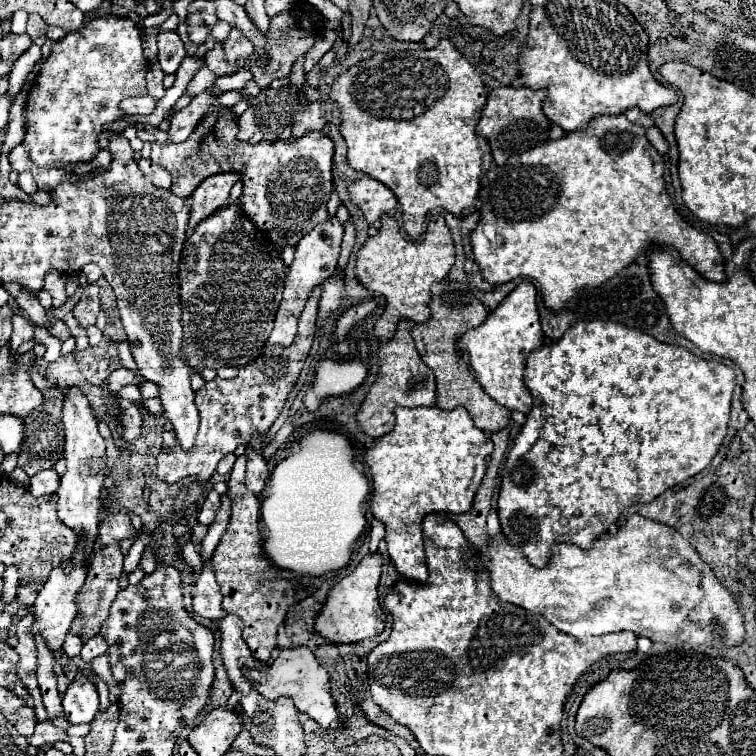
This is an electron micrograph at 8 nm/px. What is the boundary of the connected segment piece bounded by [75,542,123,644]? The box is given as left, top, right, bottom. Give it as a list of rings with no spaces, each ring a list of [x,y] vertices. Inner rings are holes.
[[[113,542],[113,544],[107,544],[107,546],[97,548],[97,552],[95,552],[93,558],[91,558],[89,570],[91,570],[91,572],[87,574],[87,580],[85,580],[83,588],[77,592],[77,598],[75,598],[77,616],[81,618],[79,638],[81,638],[83,644],[85,644],[89,638],[93,638],[93,636],[99,634],[99,628],[101,628],[103,620],[107,618],[109,606],[111,606],[111,602],[117,598],[117,592],[119,592],[117,580],[119,580],[121,570],[123,570],[123,554],[121,554],[119,542]]]

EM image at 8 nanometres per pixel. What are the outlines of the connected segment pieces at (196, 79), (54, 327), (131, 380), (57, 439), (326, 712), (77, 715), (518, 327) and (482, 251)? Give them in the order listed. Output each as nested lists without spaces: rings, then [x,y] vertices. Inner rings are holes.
[[[203,66],[203,68],[193,76],[193,80],[187,84],[185,94],[187,94],[187,96],[191,96],[191,98],[195,98],[197,94],[201,94],[201,92],[209,90],[209,88],[213,86],[213,82],[215,82],[215,80],[217,80],[217,76],[215,76],[207,66]]]
[[[57,320],[55,324],[49,324],[49,328],[47,328],[47,332],[51,334],[51,336],[55,336],[55,338],[59,338],[61,342],[65,342],[71,334],[69,334],[69,328],[63,324],[63,320]]]
[[[119,368],[119,370],[115,370],[115,372],[107,378],[107,382],[103,384],[103,388],[109,390],[109,392],[119,392],[123,386],[127,386],[127,384],[137,384],[137,382],[139,382],[139,376],[133,376],[133,372],[129,372],[129,370],[125,370],[125,368]]]
[[[31,370],[33,384],[41,390],[43,394],[43,404],[35,408],[29,416],[23,418],[25,424],[25,436],[19,448],[19,458],[17,466],[25,470],[27,476],[33,476],[39,470],[53,468],[53,464],[63,456],[63,422],[61,422],[61,408],[63,408],[63,390],[59,386],[49,384],[47,378],[43,378],[37,370]]]
[[[305,646],[299,648],[285,648],[279,652],[279,658],[269,666],[267,672],[261,670],[247,670],[247,676],[253,684],[253,688],[267,700],[275,700],[281,696],[289,696],[295,702],[295,708],[299,712],[309,714],[315,722],[319,722],[325,730],[339,730],[341,718],[339,710],[331,698],[331,682],[327,670],[317,662],[313,652]]]
[[[83,672],[83,676],[79,680],[73,680],[63,696],[63,710],[65,710],[65,718],[71,724],[83,724],[83,722],[91,722],[93,716],[99,710],[99,694],[97,694],[97,686],[93,680],[87,678],[87,674]]]
[[[525,280],[513,292],[509,292],[495,310],[489,312],[487,320],[481,326],[465,332],[465,336],[459,338],[457,348],[467,352],[471,374],[493,400],[509,410],[519,410],[527,414],[531,410],[533,398],[523,384],[523,368],[527,354],[535,350],[541,342],[543,330],[535,304],[535,286]]]
[[[619,114],[619,116],[595,116],[591,118],[589,126],[585,130],[575,130],[575,132],[569,132],[565,134],[563,138],[559,140],[551,140],[551,142],[545,142],[545,144],[539,144],[535,148],[529,148],[527,152],[523,154],[515,154],[511,156],[505,166],[501,168],[491,168],[487,170],[483,176],[481,176],[481,188],[479,188],[479,204],[477,204],[477,212],[479,212],[479,224],[477,228],[471,232],[471,246],[473,246],[473,256],[475,256],[475,262],[479,264],[481,272],[483,272],[483,278],[497,286],[497,284],[505,284],[505,282],[511,282],[515,278],[533,278],[539,282],[541,290],[543,290],[543,302],[547,308],[551,310],[561,310],[563,304],[581,288],[597,288],[599,284],[605,284],[611,276],[615,276],[615,272],[621,272],[627,264],[631,264],[631,260],[635,260],[639,254],[645,252],[645,248],[649,248],[649,244],[657,242],[657,244],[665,244],[665,246],[673,246],[679,250],[679,254],[683,256],[683,260],[687,264],[691,264],[699,274],[703,274],[707,280],[713,280],[713,282],[723,282],[725,280],[725,262],[723,262],[723,256],[715,244],[715,240],[693,228],[691,224],[687,224],[673,208],[671,204],[671,198],[667,194],[667,188],[665,188],[665,180],[663,180],[663,172],[665,172],[665,164],[663,164],[663,158],[661,154],[647,142],[645,138],[645,128],[639,126],[639,124],[633,124],[625,118],[625,114]]]

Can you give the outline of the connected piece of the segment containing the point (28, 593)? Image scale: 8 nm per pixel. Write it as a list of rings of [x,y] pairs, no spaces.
[[[19,586],[17,588],[17,600],[21,606],[31,606],[35,596],[37,596],[37,592],[31,586]]]

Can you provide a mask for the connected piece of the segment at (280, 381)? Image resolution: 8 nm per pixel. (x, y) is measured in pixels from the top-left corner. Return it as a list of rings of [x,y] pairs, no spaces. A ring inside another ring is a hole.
[[[315,288],[315,292],[311,294],[311,300],[307,302],[307,308],[299,316],[297,336],[289,348],[269,346],[263,350],[263,354],[257,360],[239,368],[239,374],[233,380],[215,378],[211,382],[205,382],[205,386],[199,392],[195,392],[195,406],[201,418],[195,444],[189,450],[183,450],[177,440],[171,448],[161,448],[157,456],[159,480],[167,484],[175,484],[185,478],[195,478],[199,484],[205,484],[213,476],[219,460],[225,454],[233,452],[239,444],[247,446],[255,434],[261,434],[261,436],[267,434],[267,430],[281,414],[285,398],[297,384],[303,364],[309,356],[311,344],[315,338],[319,296],[321,296],[321,288]]]

